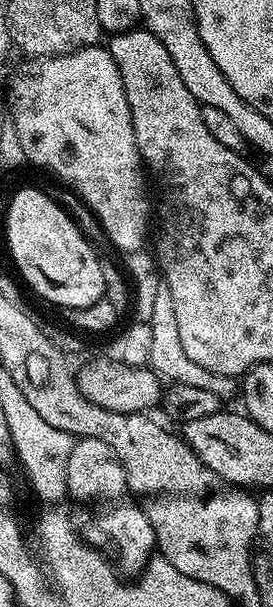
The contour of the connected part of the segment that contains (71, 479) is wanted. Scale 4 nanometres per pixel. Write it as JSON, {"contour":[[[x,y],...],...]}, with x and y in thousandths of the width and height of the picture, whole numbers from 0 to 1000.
{"contour":[[[319,717],[278,725],[245,764],[245,817],[264,827],[275,824],[289,837],[282,858],[297,867],[304,890],[396,919],[418,921],[440,946],[520,944],[571,909],[560,868],[524,847],[520,830],[465,802],[451,764],[363,718]]]}

